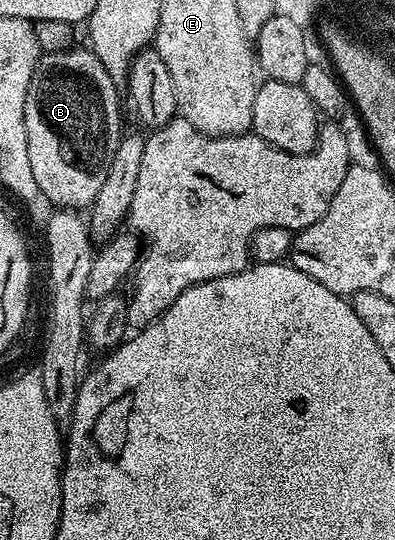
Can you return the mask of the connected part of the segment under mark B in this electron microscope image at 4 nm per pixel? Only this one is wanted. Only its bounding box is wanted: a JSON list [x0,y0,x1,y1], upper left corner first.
[25,46,120,210]

